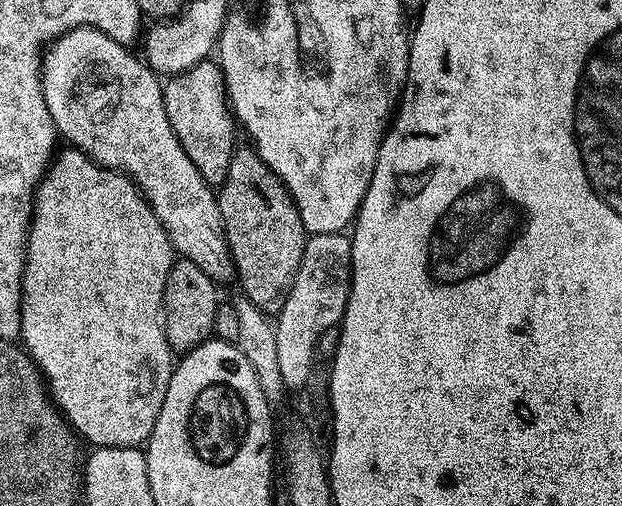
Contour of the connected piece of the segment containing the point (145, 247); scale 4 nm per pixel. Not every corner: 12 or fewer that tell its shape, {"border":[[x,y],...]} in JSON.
{"border":[[66,145],[26,234],[21,346],[87,444],[149,439],[176,252]]}

